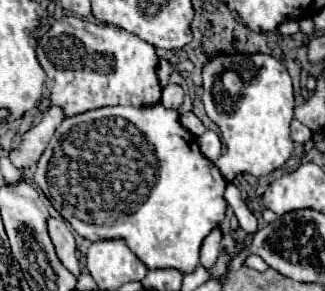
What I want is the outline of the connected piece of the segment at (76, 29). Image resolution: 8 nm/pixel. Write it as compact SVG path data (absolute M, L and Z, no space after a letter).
M63 16L49 28L47 34L41 36L41 40L35 46L35 52L43 72L47 74L47 90L51 96L51 104L59 106L65 112L65 116L77 116L103 106L147 106L159 102L161 86L157 80L155 48L123 28L95 24L77 16Z

